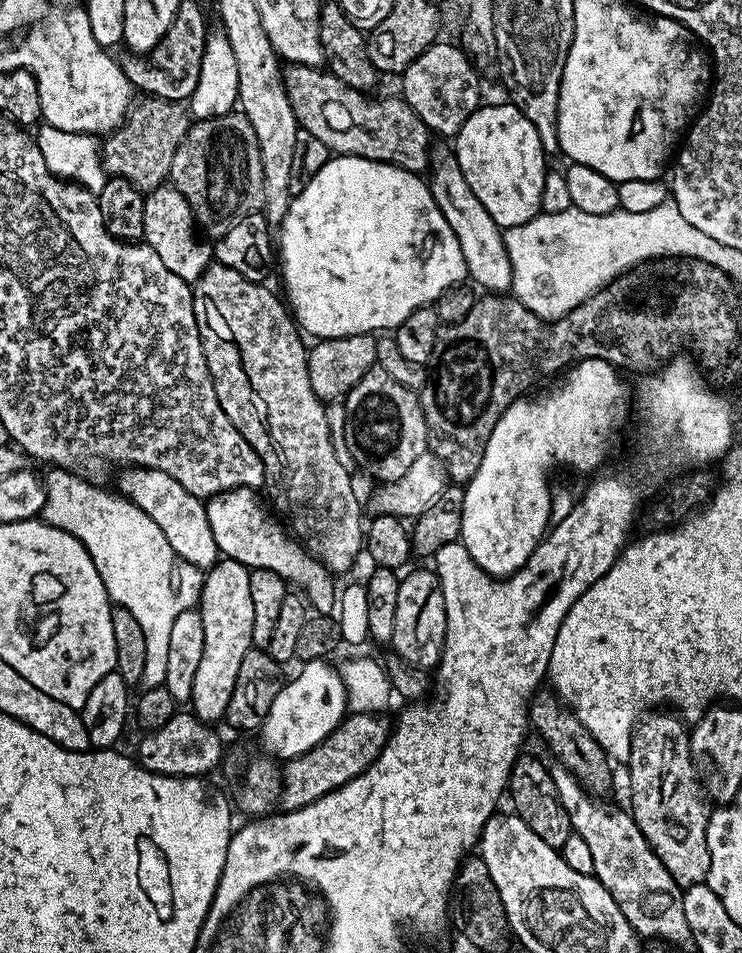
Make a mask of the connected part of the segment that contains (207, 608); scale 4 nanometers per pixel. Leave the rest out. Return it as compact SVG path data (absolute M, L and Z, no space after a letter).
M217 559L207 569L198 610L202 614L202 626L206 629L206 646L202 649L202 662L194 674L190 711L207 724L215 725L216 720L224 720L226 706L230 706L230 694L234 694L234 682L238 682L242 658L246 658L254 646L254 602L250 599L249 568L237 560Z

